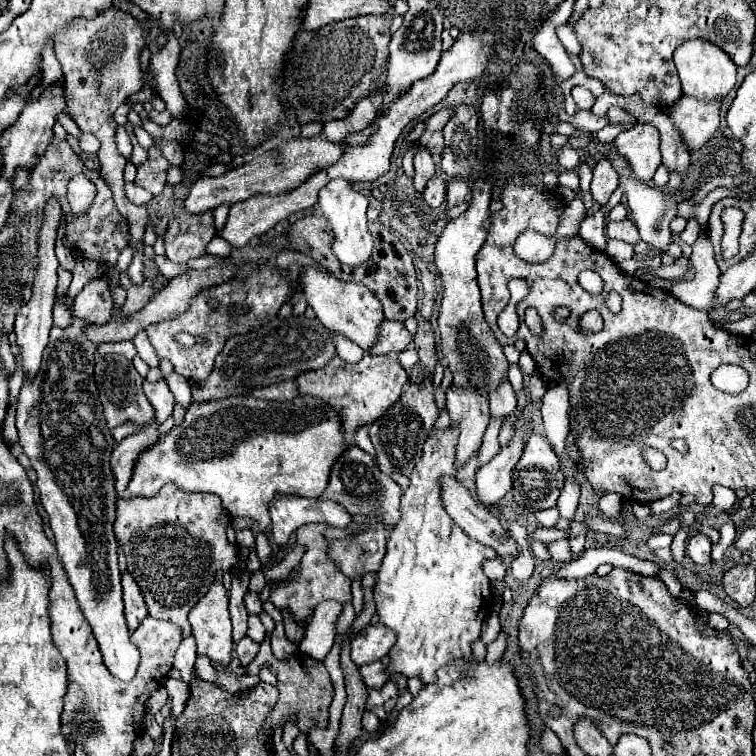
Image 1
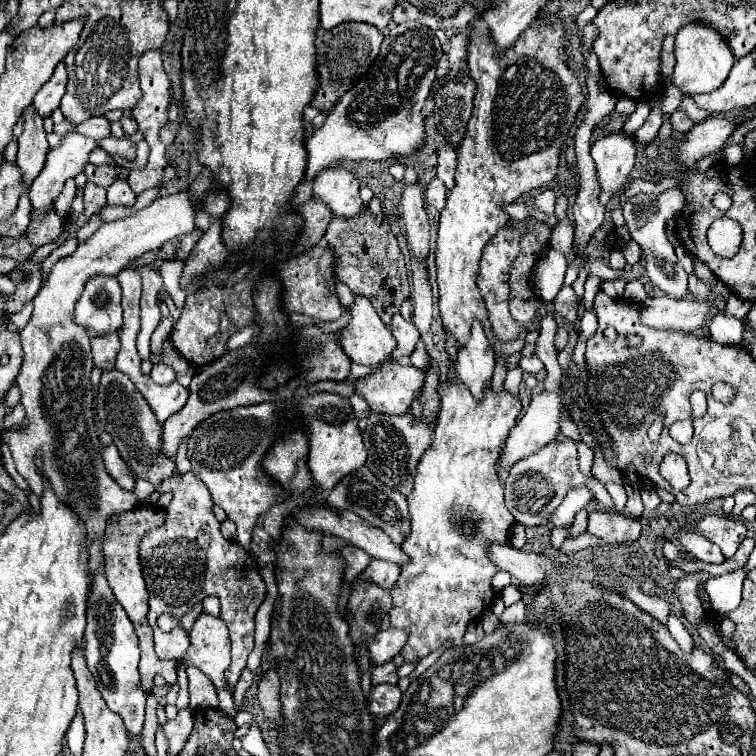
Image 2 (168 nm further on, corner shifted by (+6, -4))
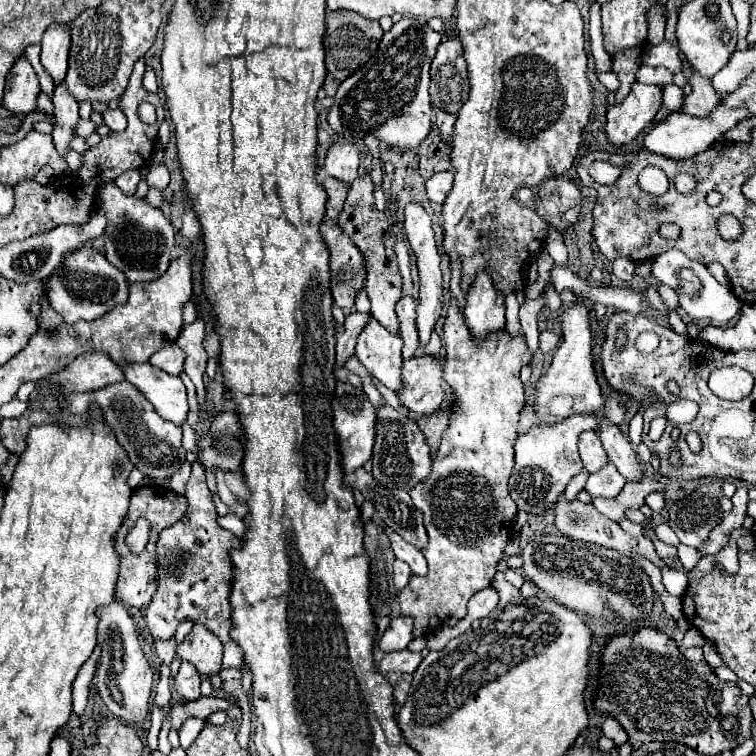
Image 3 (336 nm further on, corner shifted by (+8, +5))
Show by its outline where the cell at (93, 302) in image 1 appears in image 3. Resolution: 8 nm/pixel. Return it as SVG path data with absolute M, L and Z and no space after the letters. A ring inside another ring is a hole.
M82 247L64 255L62 263L52 271L46 281L46 297L50 307L66 321L76 323L78 319L94 321L106 315L116 305L126 303L128 299L128 281L122 271L118 271L100 249Z

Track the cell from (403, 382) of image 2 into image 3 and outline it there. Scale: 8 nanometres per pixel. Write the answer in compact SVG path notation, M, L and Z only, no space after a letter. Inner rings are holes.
M434 355L404 361L404 391L398 397L416 417L434 415L440 409L450 411L454 393L442 377L442 361Z

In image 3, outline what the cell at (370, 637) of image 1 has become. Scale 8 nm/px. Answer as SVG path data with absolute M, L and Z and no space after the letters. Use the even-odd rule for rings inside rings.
M398 617L396 621L392 621L390 627L386 629L386 633L382 635L378 647L384 653L406 649L408 643L410 643L410 639L414 639L414 635L412 635L412 621L414 621L412 617Z

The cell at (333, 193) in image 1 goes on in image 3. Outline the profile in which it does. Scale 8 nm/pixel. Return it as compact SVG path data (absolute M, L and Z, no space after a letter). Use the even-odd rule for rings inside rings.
M340 139L328 149L322 171L328 173L330 177L352 183L358 177L358 161L360 161L358 145L348 139Z

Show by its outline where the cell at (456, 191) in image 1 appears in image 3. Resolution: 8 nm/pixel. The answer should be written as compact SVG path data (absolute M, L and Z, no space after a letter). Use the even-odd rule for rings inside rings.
M436 109L436 127L440 129L442 139L444 139L446 143L450 143L450 139L452 139L454 121L456 121L456 115L446 113L446 111L442 111L442 109Z

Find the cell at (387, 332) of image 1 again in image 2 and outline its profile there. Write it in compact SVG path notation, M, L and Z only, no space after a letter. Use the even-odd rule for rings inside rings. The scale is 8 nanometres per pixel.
M396 314L392 318L392 322L388 324L388 328L390 328L390 332L396 338L396 348L392 350L392 360L398 362L400 358L410 356L412 350L414 350L414 346L416 346L416 342L420 340L420 334L414 328L414 324L408 322L408 320L404 320L400 314Z

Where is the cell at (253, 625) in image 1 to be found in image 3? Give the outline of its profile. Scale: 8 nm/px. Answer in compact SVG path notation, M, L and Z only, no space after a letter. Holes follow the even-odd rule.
M200 463L192 465L192 475L186 485L188 499L188 523L174 523L160 533L158 539L158 565L160 579L158 591L152 597L152 603L144 609L142 617L152 633L152 637L172 639L176 627L182 621L192 621L204 625L212 631L223 645L222 666L226 668L242 667L240 649L232 643L228 635L228 583L232 579L232 565L228 559L228 551L240 547L240 537L222 529L216 523L216 509L212 501L212 493L206 487L204 467Z

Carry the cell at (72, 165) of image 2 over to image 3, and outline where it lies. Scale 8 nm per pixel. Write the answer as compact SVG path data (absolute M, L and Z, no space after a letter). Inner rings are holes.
M54 83L54 95L52 95L52 103L54 103L54 115L56 115L56 127L52 131L54 137L54 145L58 149L58 153L64 153L68 149L70 137L74 135L74 125L80 119L78 117L78 103L76 101L68 101L72 99L72 95L66 89L66 83Z

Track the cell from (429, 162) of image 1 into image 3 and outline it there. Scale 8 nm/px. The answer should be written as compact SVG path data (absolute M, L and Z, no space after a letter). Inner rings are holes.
M410 203L406 209L406 215L404 215L404 233L408 237L408 243L418 259L418 273L420 273L420 303L418 303L418 319L416 319L416 325L418 325L418 339L420 339L420 347L424 347L428 341L430 341L430 333L434 331L434 325L442 313L442 307L444 307L444 297L442 297L442 269L440 269L440 253L436 249L436 239L434 239L434 229L432 229L432 223L430 223L430 217L428 213L424 211L422 205L416 205L416 203Z

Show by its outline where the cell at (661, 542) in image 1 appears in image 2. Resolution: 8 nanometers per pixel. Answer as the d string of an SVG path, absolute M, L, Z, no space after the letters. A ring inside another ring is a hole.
M704 516L702 520L689 525L691 531L696 531L714 544L720 544L720 550L726 558L732 558L740 542L746 538L746 526L744 522L726 518L726 516Z

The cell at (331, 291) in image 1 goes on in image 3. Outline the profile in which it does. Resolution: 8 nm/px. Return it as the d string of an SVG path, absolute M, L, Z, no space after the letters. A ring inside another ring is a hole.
M370 319L366 329L360 333L356 345L356 357L360 363L388 389L394 393L402 391L402 339L380 327L376 319Z

